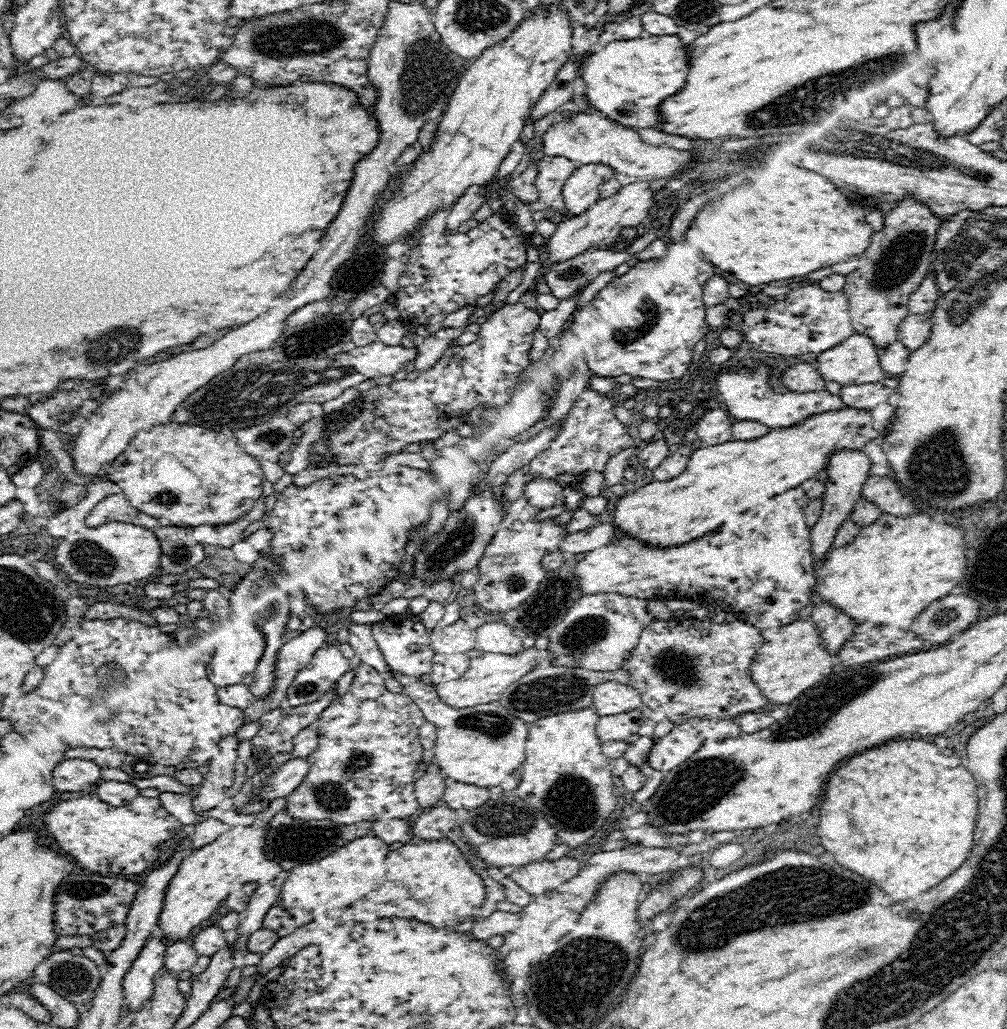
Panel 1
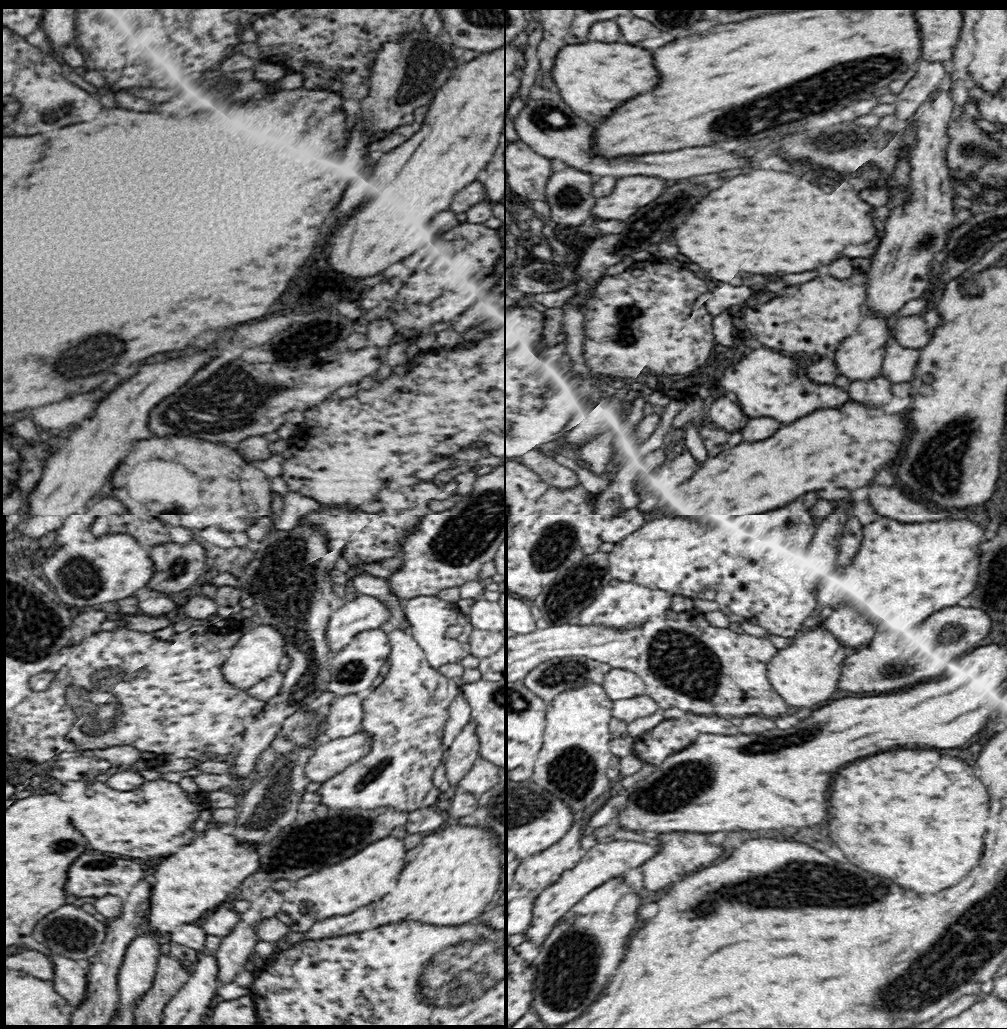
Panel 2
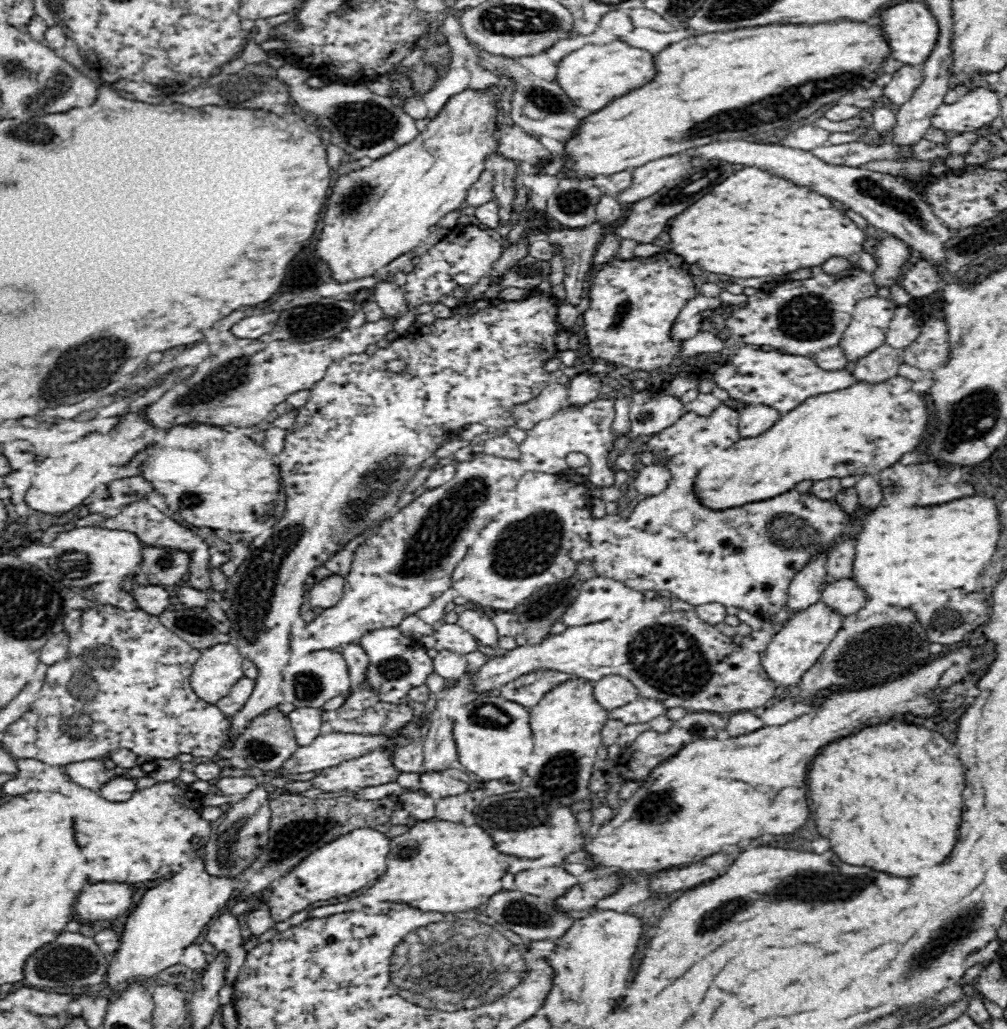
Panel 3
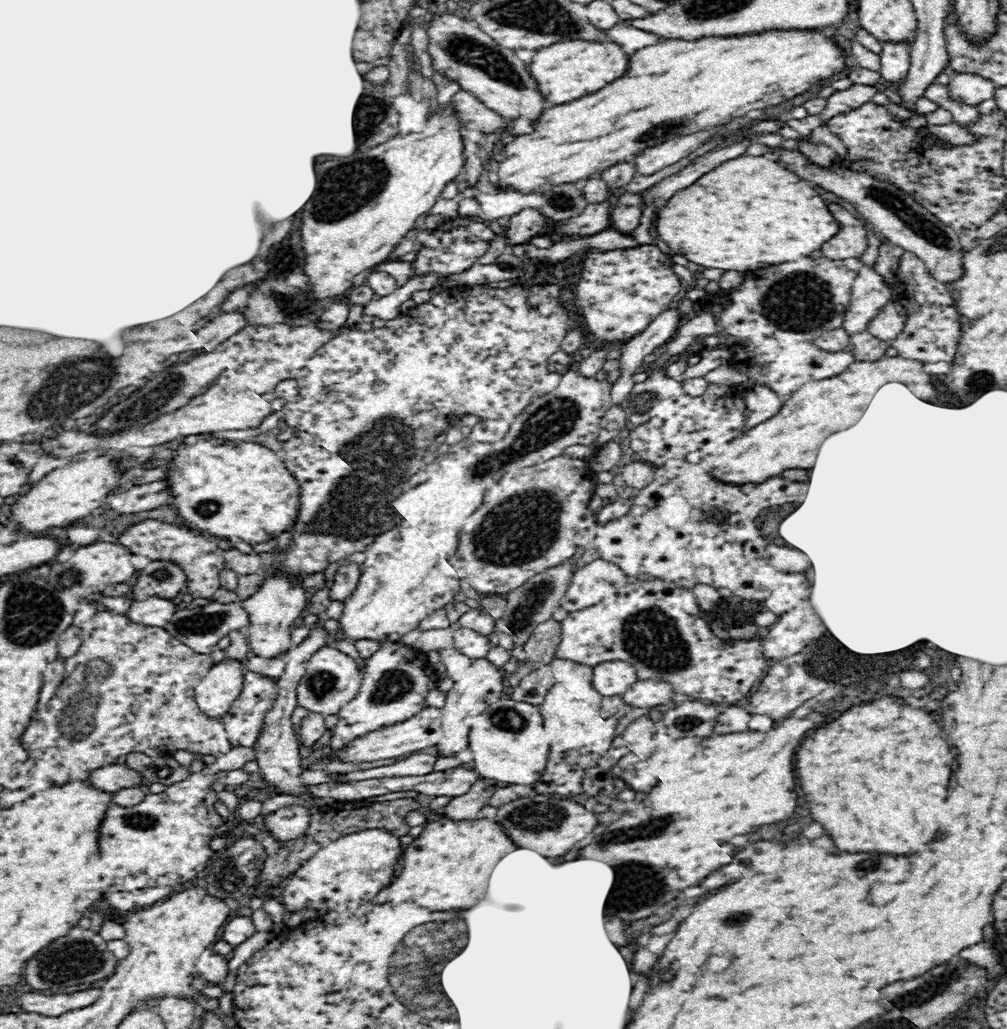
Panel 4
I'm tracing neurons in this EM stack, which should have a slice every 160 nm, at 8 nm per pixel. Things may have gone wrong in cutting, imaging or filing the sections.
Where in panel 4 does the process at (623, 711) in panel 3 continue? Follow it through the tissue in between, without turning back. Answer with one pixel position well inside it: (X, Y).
(644, 693)

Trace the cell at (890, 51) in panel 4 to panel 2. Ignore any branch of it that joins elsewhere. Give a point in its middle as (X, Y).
(920, 88)

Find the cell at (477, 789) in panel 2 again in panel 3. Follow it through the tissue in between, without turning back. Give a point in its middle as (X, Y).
(454, 781)

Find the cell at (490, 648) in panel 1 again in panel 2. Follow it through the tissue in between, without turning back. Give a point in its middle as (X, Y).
(517, 616)

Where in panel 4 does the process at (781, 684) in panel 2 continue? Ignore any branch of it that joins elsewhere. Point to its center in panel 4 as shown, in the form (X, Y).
(792, 632)

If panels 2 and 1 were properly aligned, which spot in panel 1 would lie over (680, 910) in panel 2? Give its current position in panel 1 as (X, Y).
(683, 929)

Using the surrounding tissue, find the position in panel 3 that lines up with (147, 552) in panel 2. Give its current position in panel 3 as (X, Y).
(150, 539)

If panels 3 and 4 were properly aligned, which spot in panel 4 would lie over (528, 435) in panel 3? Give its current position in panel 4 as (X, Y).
(520, 427)

